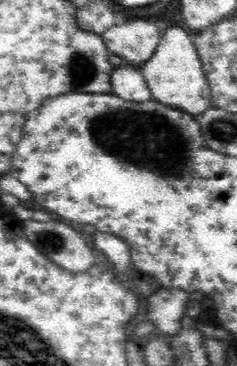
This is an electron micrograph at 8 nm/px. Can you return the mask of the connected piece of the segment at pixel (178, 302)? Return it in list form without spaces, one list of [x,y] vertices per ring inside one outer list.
[[[159,288],[147,297],[147,301],[145,320],[152,322],[157,331],[173,335],[180,328],[178,318],[185,316],[184,308],[188,301],[188,292],[177,288]]]

